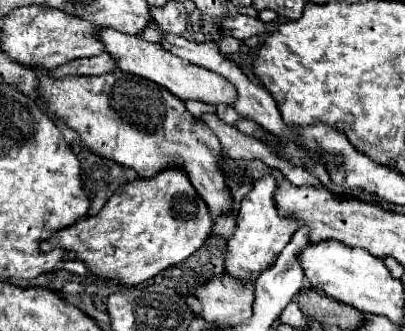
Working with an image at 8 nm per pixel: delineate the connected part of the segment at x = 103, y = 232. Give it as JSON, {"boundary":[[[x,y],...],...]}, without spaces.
{"boundary":[[[169,168],[149,180],[135,180],[123,184],[95,214],[81,218],[73,226],[59,230],[53,238],[41,242],[41,252],[63,248],[73,252],[93,276],[119,282],[121,286],[137,286],[161,270],[183,262],[213,230],[213,220],[205,202],[193,190],[185,172]]]}

